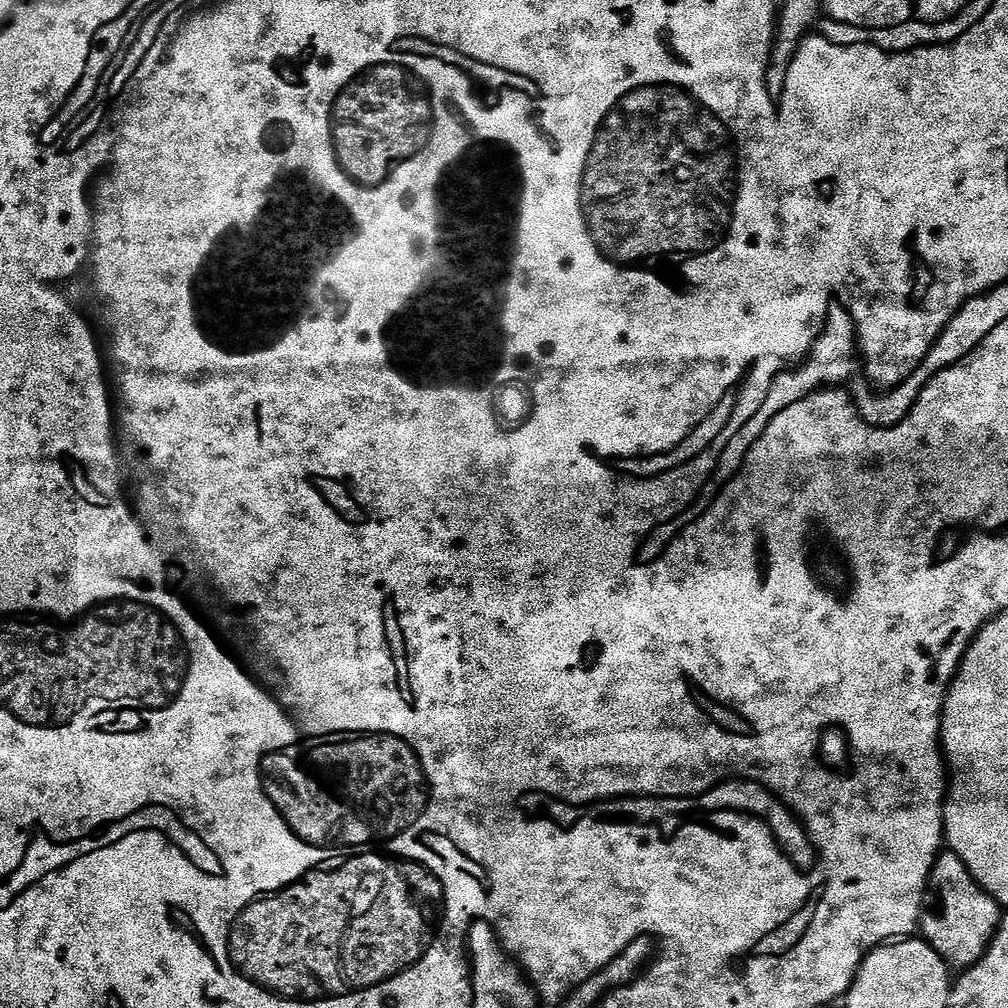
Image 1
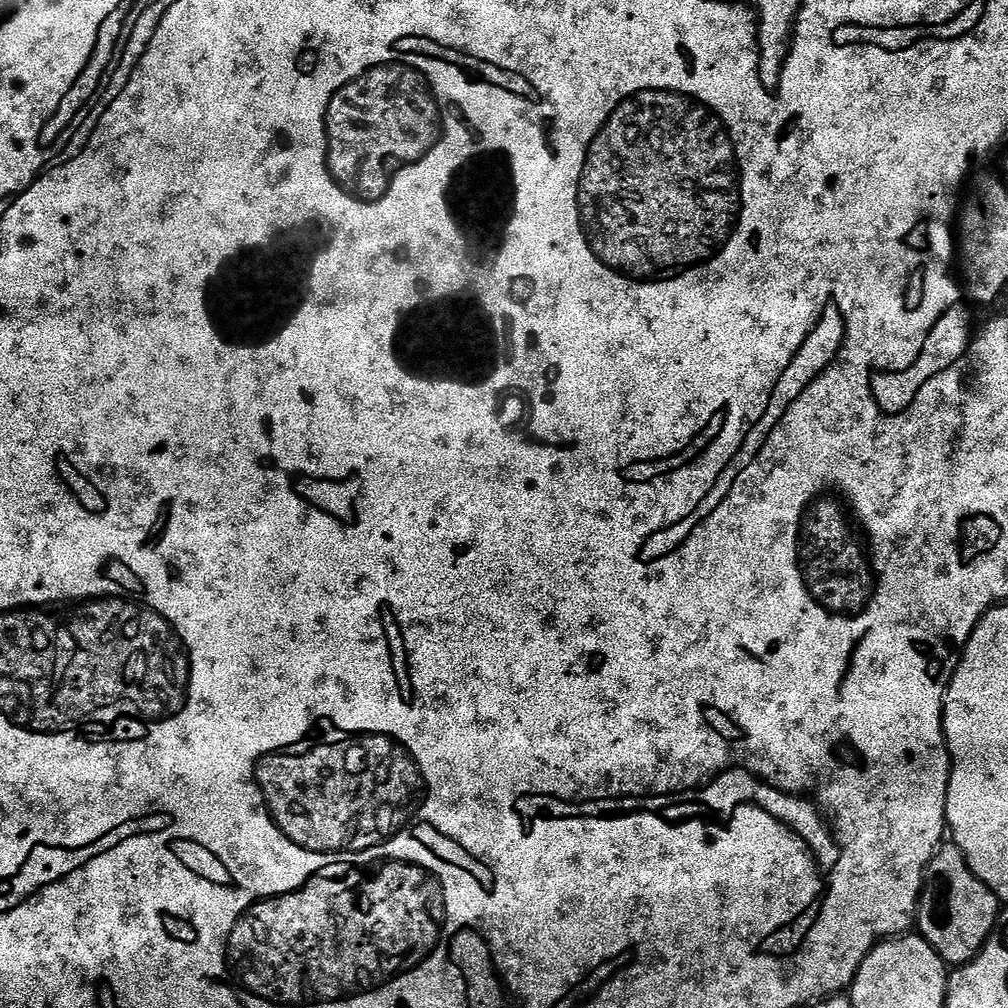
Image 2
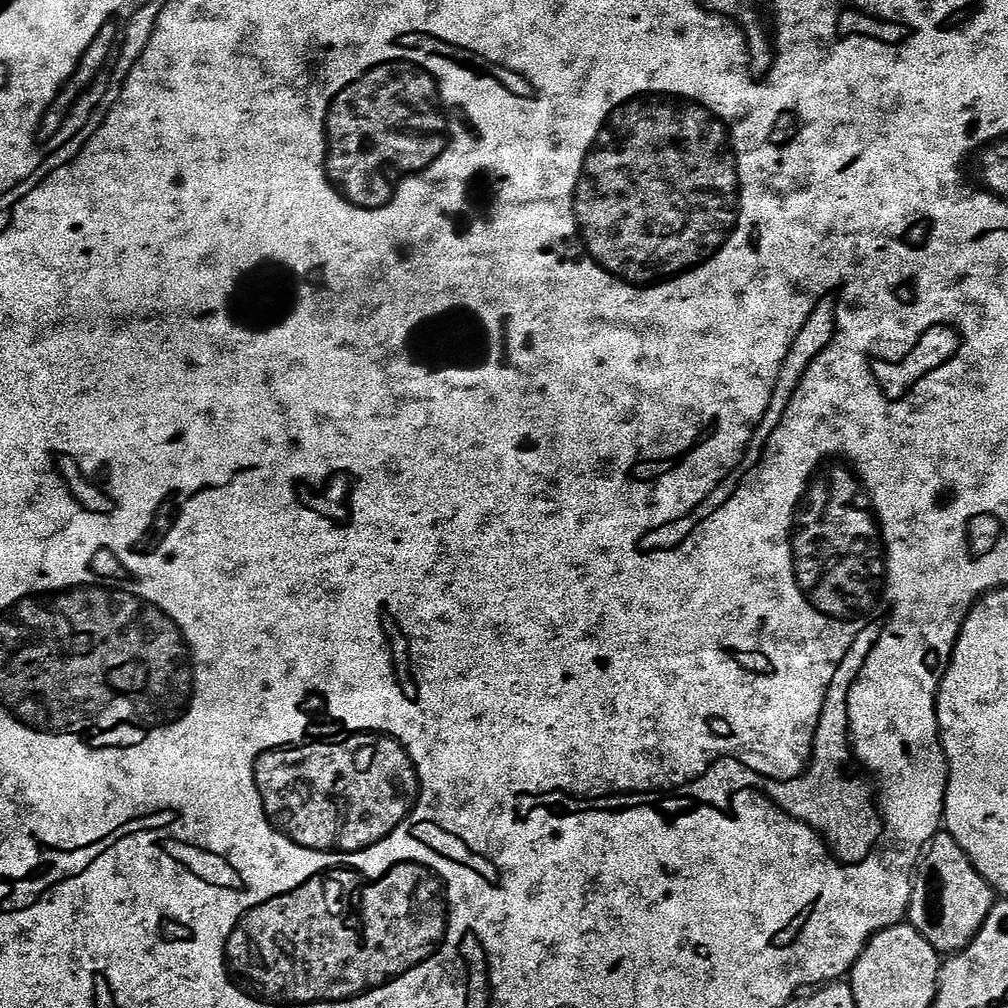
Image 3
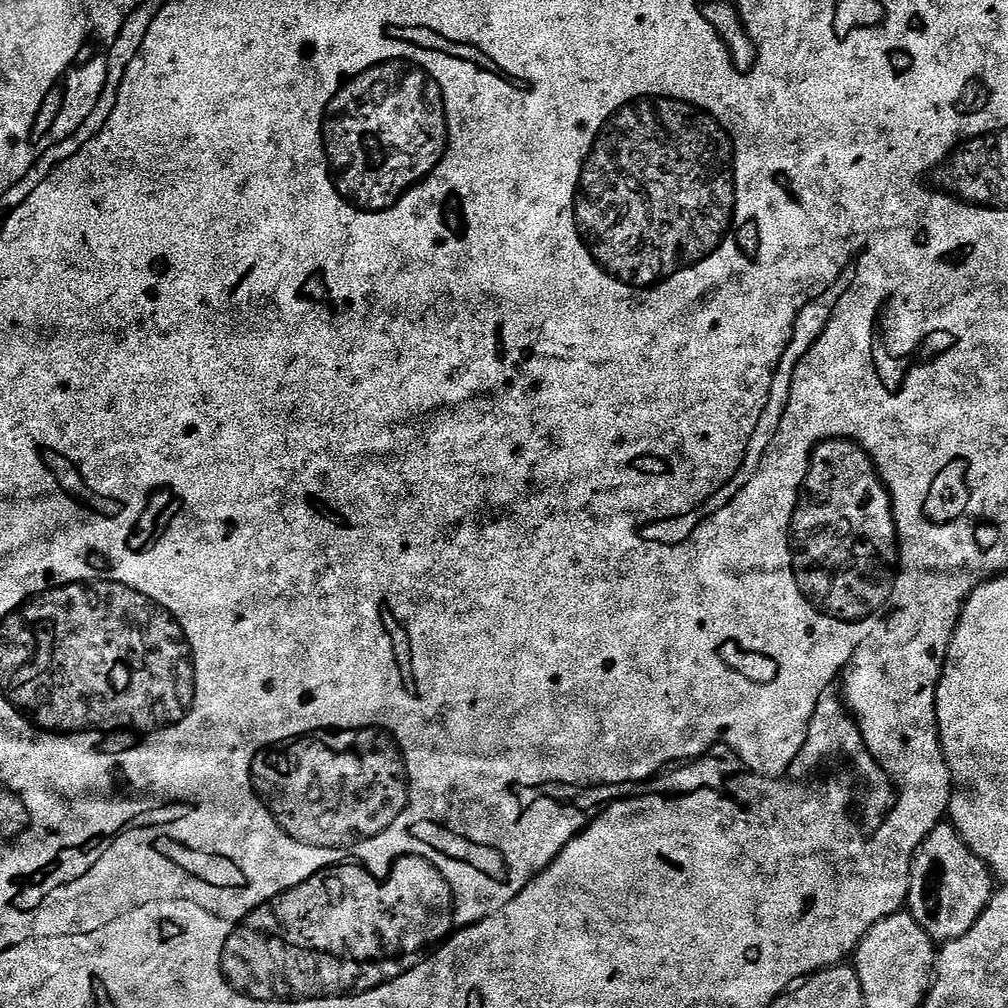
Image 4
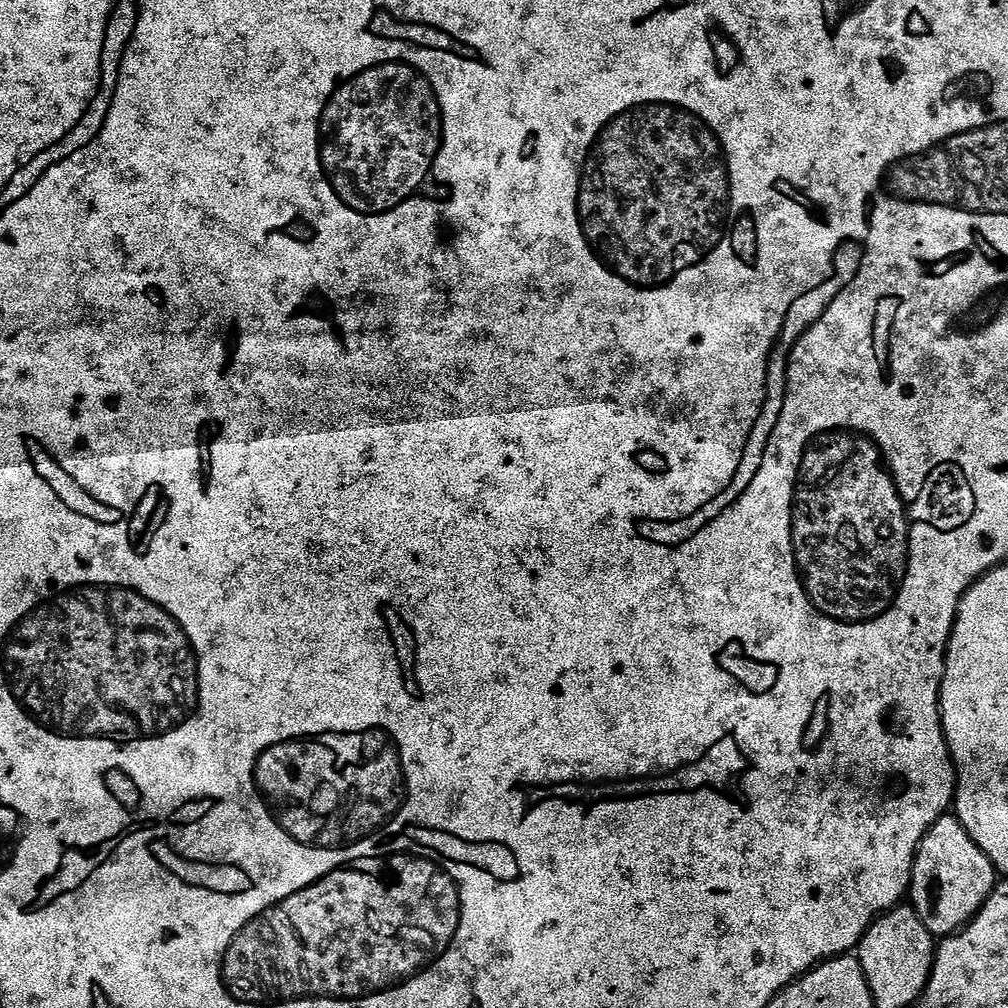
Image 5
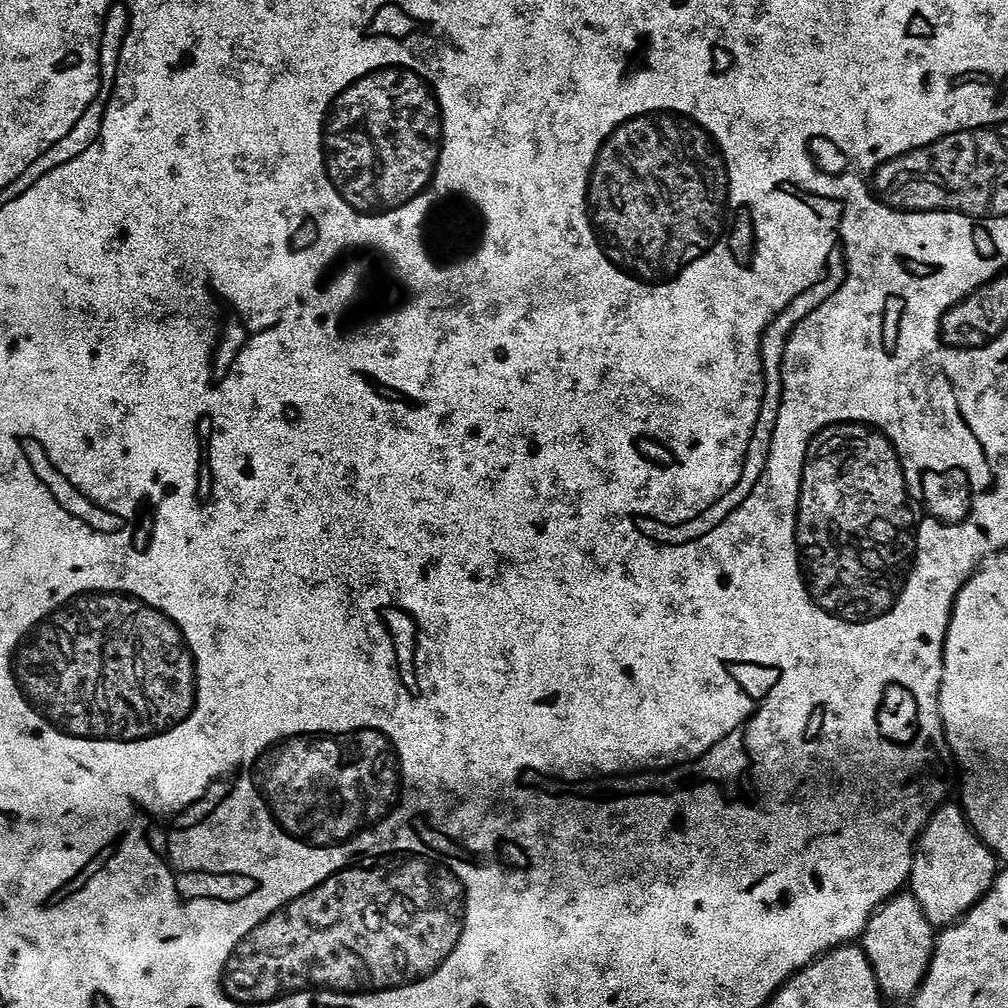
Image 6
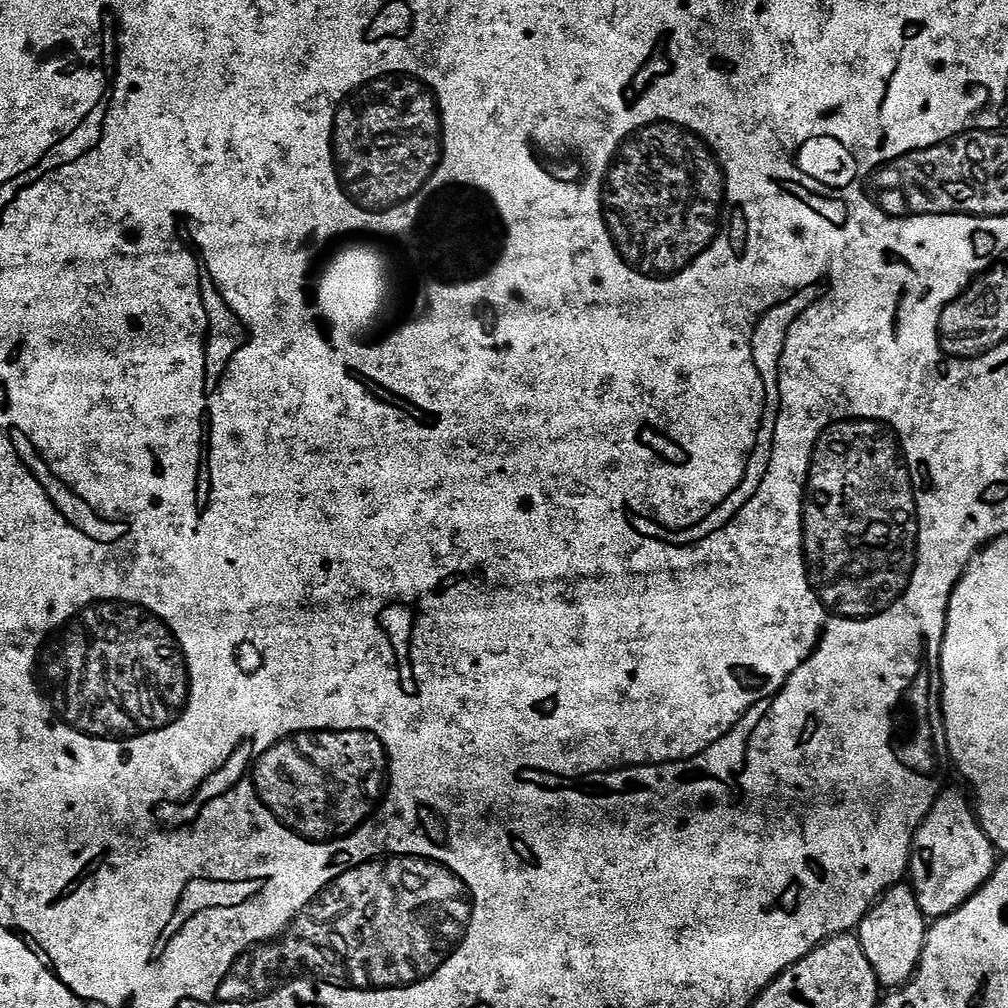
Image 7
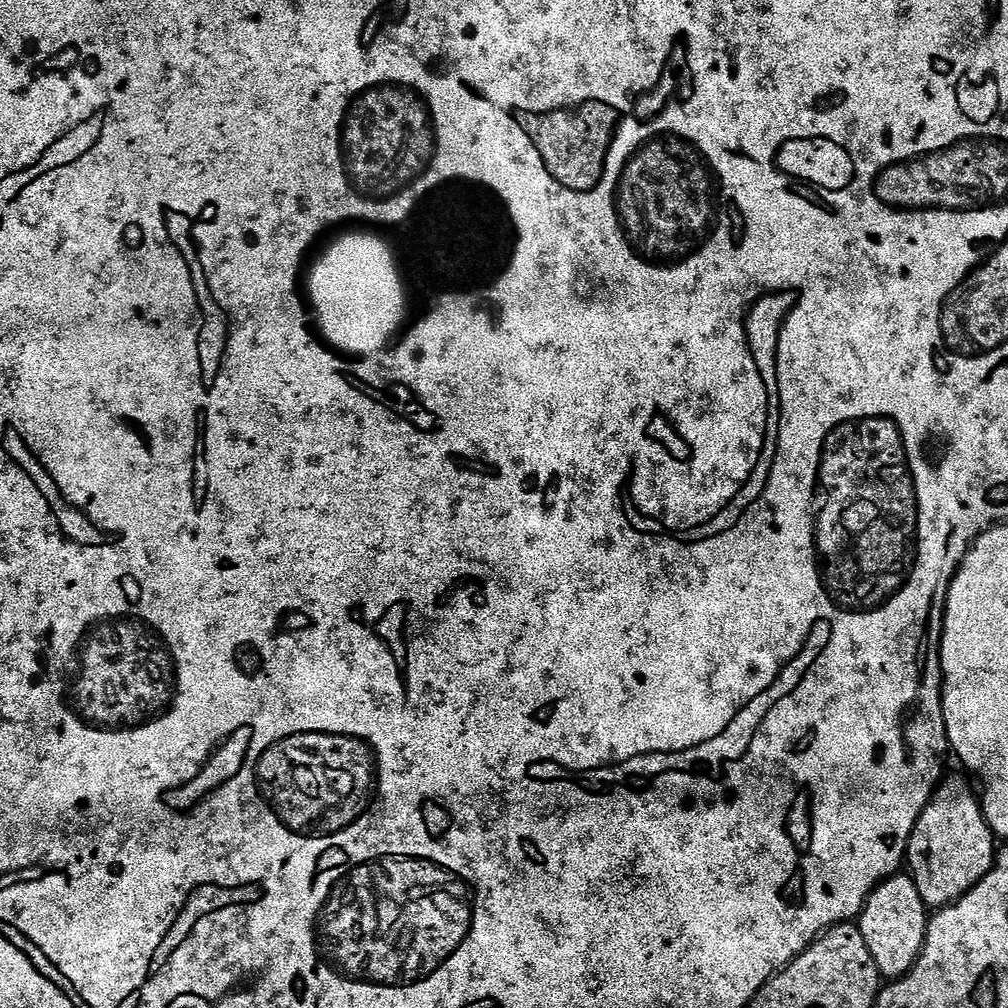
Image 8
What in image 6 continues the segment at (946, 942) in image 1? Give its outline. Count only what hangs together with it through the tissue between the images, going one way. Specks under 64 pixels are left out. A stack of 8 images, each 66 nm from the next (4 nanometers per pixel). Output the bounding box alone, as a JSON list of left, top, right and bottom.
[910,802,998,930]

